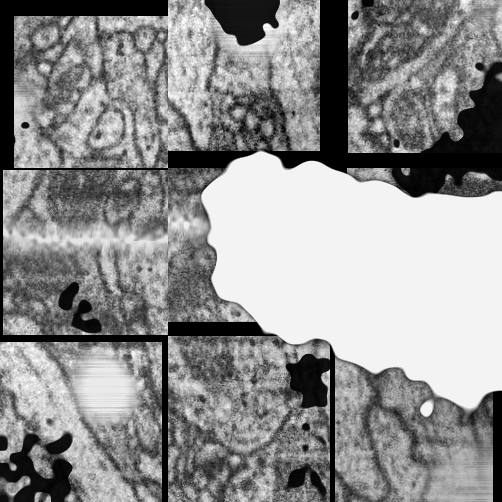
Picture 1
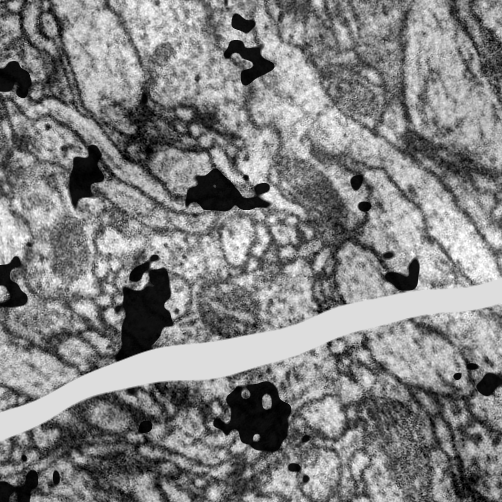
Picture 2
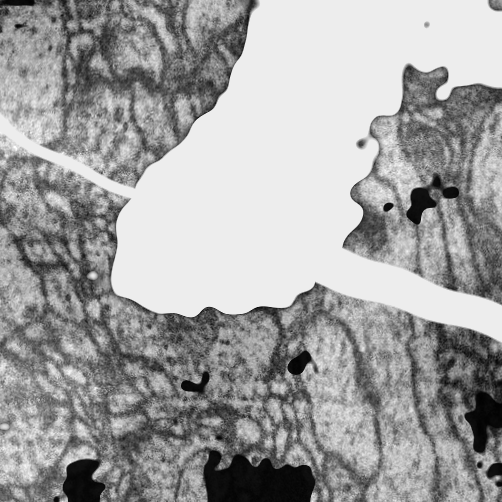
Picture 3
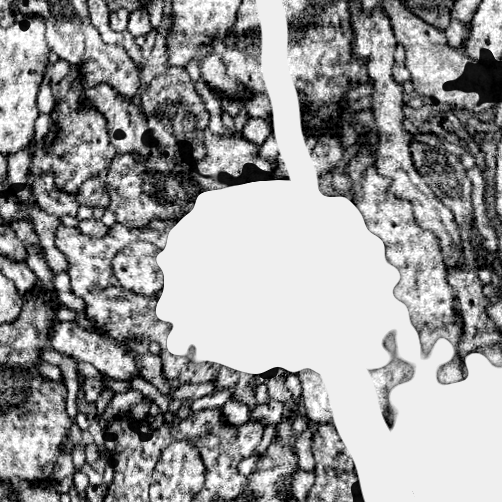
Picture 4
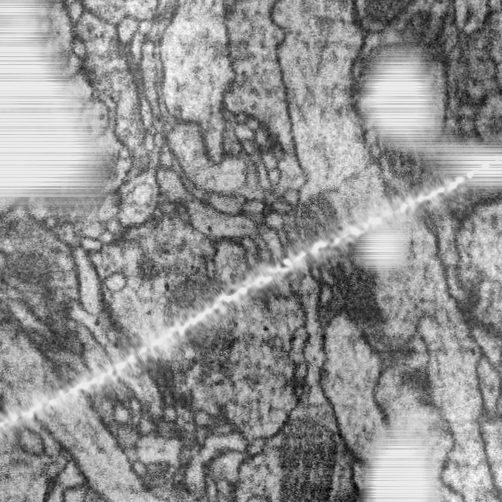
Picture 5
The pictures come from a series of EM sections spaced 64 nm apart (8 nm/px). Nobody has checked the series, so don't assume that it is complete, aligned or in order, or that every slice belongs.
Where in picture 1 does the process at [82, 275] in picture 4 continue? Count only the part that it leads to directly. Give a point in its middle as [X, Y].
[234, 386]

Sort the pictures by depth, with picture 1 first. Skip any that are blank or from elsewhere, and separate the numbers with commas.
1, 5, 2, 3, 4

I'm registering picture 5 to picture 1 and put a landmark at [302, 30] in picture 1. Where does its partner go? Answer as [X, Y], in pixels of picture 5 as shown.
[315, 53]

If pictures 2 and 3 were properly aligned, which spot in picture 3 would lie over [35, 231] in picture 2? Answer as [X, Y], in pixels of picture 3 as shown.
[68, 145]

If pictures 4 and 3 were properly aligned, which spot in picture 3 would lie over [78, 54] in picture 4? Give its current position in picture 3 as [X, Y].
[104, 24]

